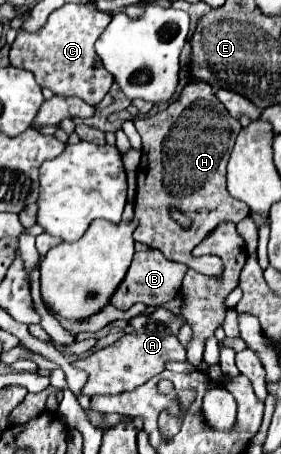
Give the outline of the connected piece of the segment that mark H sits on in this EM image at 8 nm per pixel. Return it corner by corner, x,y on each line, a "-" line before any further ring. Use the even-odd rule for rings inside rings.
189,79
179,99
169,103
167,109
155,115
137,117
133,123
143,139
143,155
137,169
135,213
139,227
135,231
135,241
159,249
169,261
185,263
203,275
222,273
223,263
219,257
195,258
191,251
221,223
239,223
249,215
249,207
233,199
225,187
225,167
235,137
241,131
241,123
225,111
213,89
209,89
209,83
197,79
-
173,205
191,215
191,229
181,229
169,219
169,207

